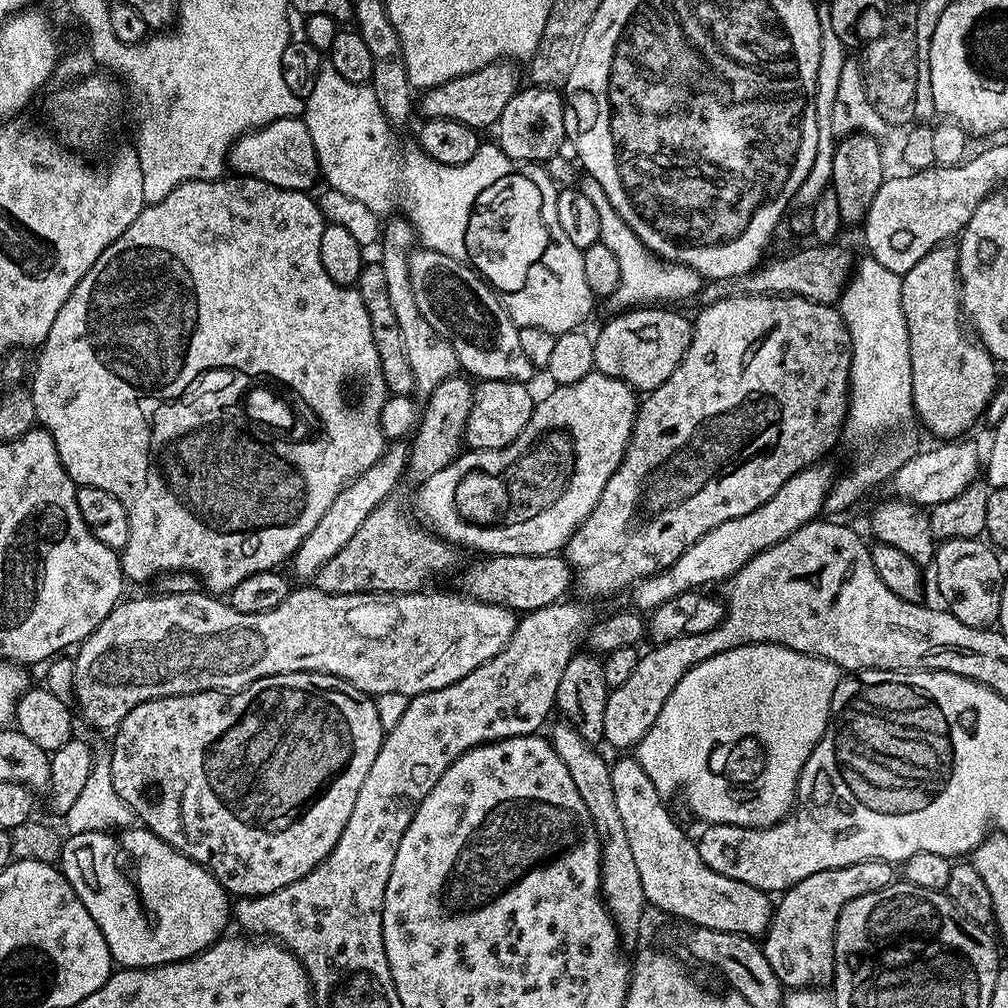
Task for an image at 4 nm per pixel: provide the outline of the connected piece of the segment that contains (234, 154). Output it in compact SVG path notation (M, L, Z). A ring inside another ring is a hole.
M289 118L275 120L264 128L257 128L240 137L228 152L227 167L238 176L253 176L262 182L270 182L279 188L293 188L295 192L311 189L311 184L318 180L318 165L314 142L310 142L310 130L304 125L303 119Z

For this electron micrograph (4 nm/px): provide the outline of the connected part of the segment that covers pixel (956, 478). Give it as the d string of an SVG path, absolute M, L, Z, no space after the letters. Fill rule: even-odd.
M960 438L955 442L937 443L937 448L929 452L917 451L892 475L890 487L895 495L909 504L923 506L925 509L934 507L938 502L950 502L962 490L974 483L982 472L982 452L972 444L967 444L967 439Z

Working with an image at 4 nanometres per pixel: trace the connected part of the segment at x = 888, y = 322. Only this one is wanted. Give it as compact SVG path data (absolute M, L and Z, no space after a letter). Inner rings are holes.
M871 258L855 265L838 301L840 317L852 339L852 365L848 371L848 417L844 420L843 439L864 444L883 432L892 432L904 415L912 412L910 382L910 340L902 314L901 273L886 270Z

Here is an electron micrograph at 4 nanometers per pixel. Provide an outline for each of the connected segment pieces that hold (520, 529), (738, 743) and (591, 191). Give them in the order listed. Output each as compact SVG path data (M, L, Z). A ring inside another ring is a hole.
M593 370L590 374L586 374L586 378L582 378L578 382L573 384L562 384L551 389L553 392L545 398L544 401L537 403L532 409L532 417L530 422L526 422L526 430L522 430L522 434L518 434L518 438L514 438L514 442L510 442L504 448L481 448L479 450L464 450L461 451L460 455L456 457L454 462L450 462L450 466L445 466L442 470L438 470L438 474L430 474L430 478L426 478L417 488L420 488L416 492L416 512L414 508L414 516L419 523L423 524L428 531L439 536L440 539L448 541L453 546L459 546L461 549L473 548L476 552L484 552L485 557L489 556L551 556L559 553L563 549L564 545L567 544L568 539L572 537L580 529L581 524L594 510L594 506L598 506L598 498L602 498L602 490L606 490L606 482L610 482L610 474L614 474L614 470L618 470L618 466L622 462L624 457L624 451L628 449L628 439L632 436L632 427L636 421L636 410L638 407L638 396L637 393L631 388L626 382L622 382L618 378L610 378L606 374Z
M747 644L741 648L735 648L729 652L718 654L698 666L694 666L674 686L670 698L666 698L666 706L662 706L662 714L650 726L650 730L634 749L634 757L641 764L647 777L654 782L654 787L663 798L676 796L681 792L688 808L709 824L733 824L743 828L769 828L771 824L777 824L792 811L792 805L796 803L796 784L804 769L804 764L810 758L810 754L818 746L818 742L824 737L824 731L828 729L828 721L832 718L832 699L834 690L842 679L842 670L834 662L823 660L817 656L807 656L798 650L783 648L777 644Z
M584 174L579 177L577 186L582 194L594 205L598 213L599 243L610 249L617 257L618 267L621 269L619 286L610 296L605 297L603 304L611 315L619 315L635 307L654 306L657 304L671 304L670 302L684 302L695 299L704 285L704 279L690 267L684 264L672 264L653 255L640 238L628 226L610 203L610 198L602 190L598 180Z

